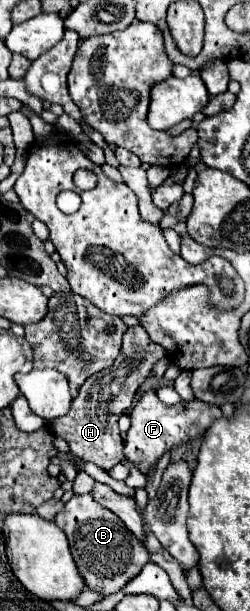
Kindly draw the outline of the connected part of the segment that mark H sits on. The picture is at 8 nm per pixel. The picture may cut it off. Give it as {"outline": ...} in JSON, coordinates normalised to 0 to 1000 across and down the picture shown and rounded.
{"outline":[[[564,534],[508,537],[484,579],[444,596],[444,602],[420,602],[412,609],[348,619],[348,625],[316,635],[308,651],[292,651],[276,678],[196,691],[212,710],[260,717],[284,730],[284,740],[308,750],[372,756],[404,769],[436,773],[452,763],[468,763],[492,753],[492,720],[476,714],[468,687],[484,678],[500,678],[524,668],[548,635],[596,615],[612,596],[652,583],[660,573],[636,563],[604,560],[604,553]]]}

